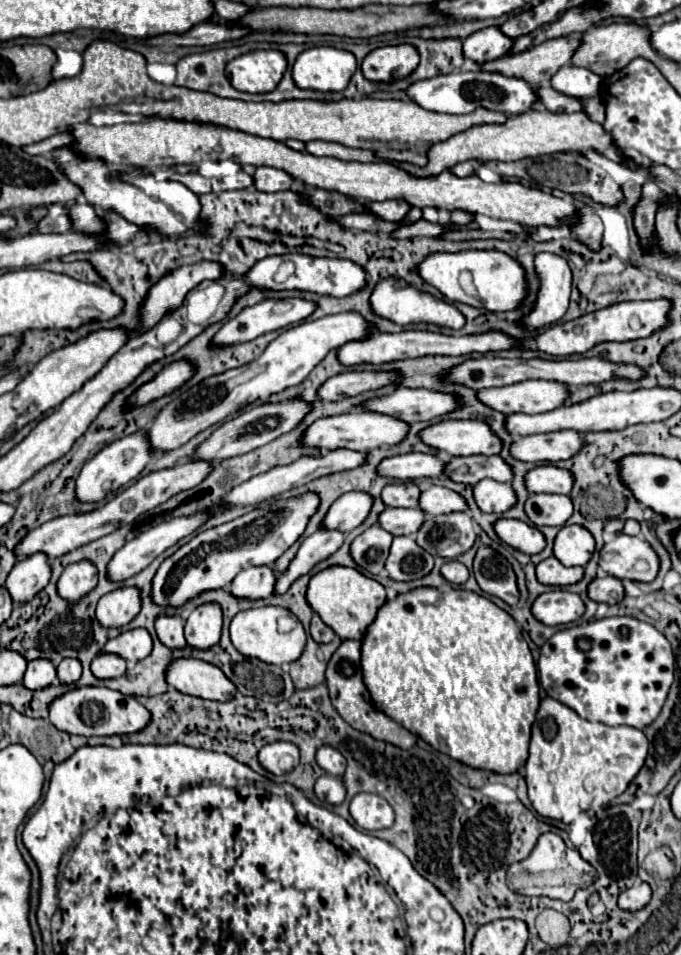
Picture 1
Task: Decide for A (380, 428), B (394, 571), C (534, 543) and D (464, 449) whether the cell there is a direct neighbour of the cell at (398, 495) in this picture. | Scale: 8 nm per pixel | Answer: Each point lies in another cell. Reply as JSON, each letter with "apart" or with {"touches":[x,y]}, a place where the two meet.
{"A":"apart","B":"apart","C":"apart","D":"apart"}

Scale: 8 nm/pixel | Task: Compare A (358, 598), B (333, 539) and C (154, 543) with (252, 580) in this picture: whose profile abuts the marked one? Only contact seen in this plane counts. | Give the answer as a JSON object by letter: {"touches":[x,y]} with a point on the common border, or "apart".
{"A":"apart","B":{"touches":[274,583]},"C":"apart"}

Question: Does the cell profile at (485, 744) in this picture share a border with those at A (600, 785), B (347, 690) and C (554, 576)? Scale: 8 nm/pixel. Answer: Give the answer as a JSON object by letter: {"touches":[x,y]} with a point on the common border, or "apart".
{"A":{"touches":[528,748]},"B":{"touches":[374,703]},"C":"apart"}

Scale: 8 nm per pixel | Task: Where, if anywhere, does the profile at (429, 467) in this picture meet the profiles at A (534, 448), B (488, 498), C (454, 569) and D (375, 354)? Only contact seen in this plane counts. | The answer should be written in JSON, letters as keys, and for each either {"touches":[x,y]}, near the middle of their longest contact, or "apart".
{"A":"apart","B":"apart","C":"apart","D":"apart"}

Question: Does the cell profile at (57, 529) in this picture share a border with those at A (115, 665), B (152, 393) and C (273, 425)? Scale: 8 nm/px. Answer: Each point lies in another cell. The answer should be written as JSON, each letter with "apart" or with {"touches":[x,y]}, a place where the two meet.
{"A":"apart","B":"apart","C":{"touches":[202,459]}}

